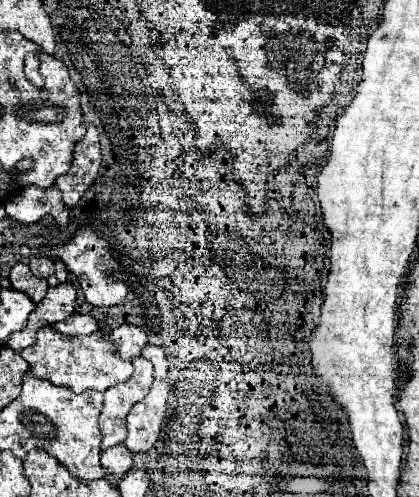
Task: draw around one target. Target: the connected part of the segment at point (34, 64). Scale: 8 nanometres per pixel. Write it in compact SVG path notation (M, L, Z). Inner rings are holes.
M30 55L30 57L26 59L26 77L28 77L34 85L40 85L40 87L42 87L44 81L42 81L42 75L40 75L38 67L40 67L38 57L36 57L36 55Z

